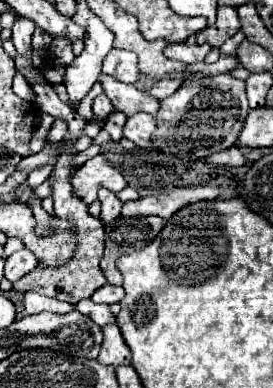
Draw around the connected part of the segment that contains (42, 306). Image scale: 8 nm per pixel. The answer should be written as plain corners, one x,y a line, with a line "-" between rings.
26,292
22,304
24,304
28,314
40,314
40,312
58,312
58,314
64,314
64,312
72,312
74,310
72,304
56,300
56,298
42,296
38,292

